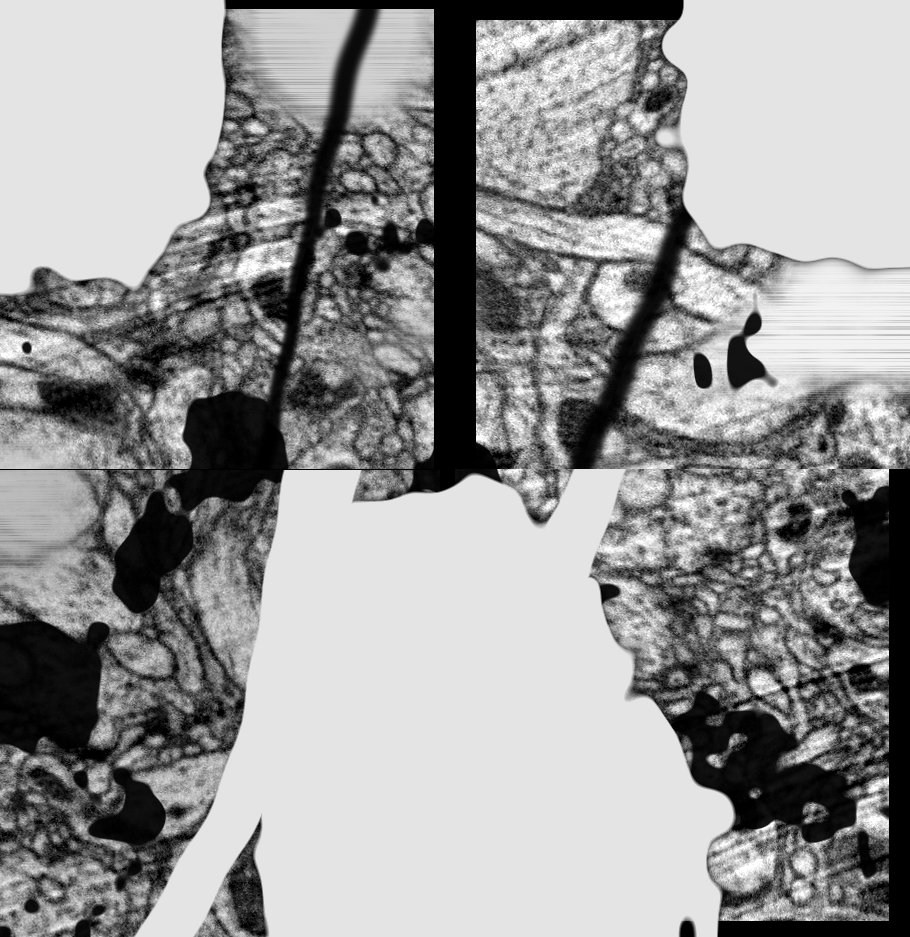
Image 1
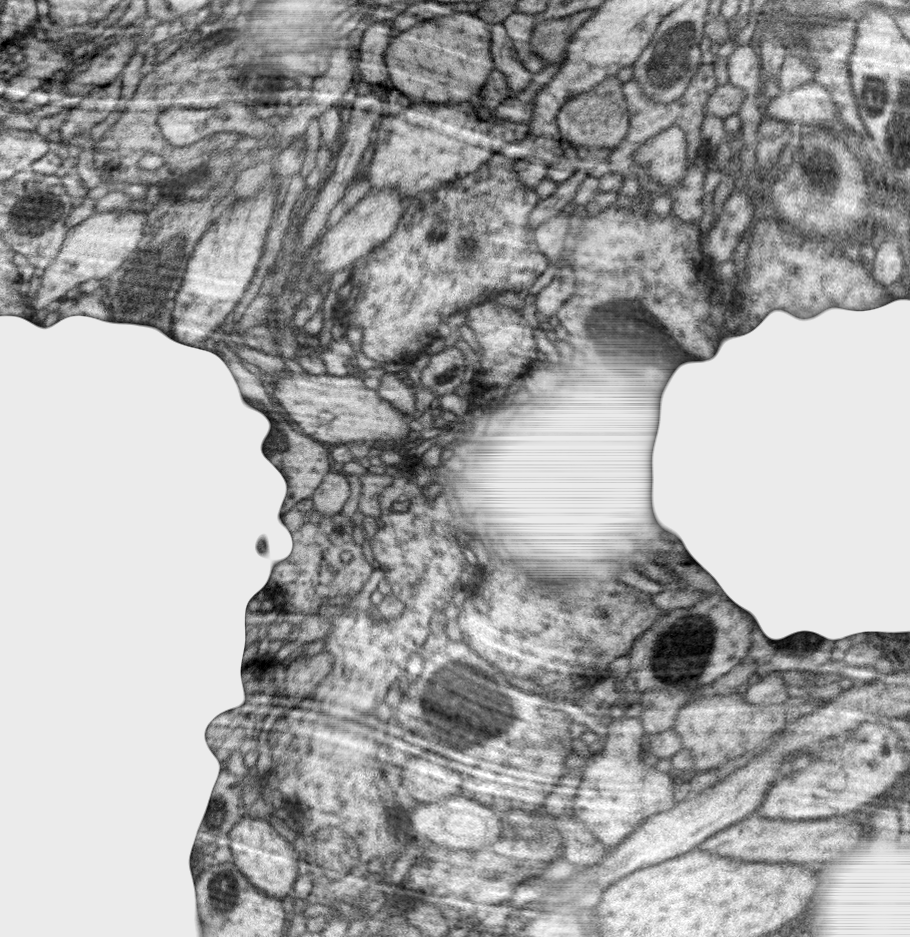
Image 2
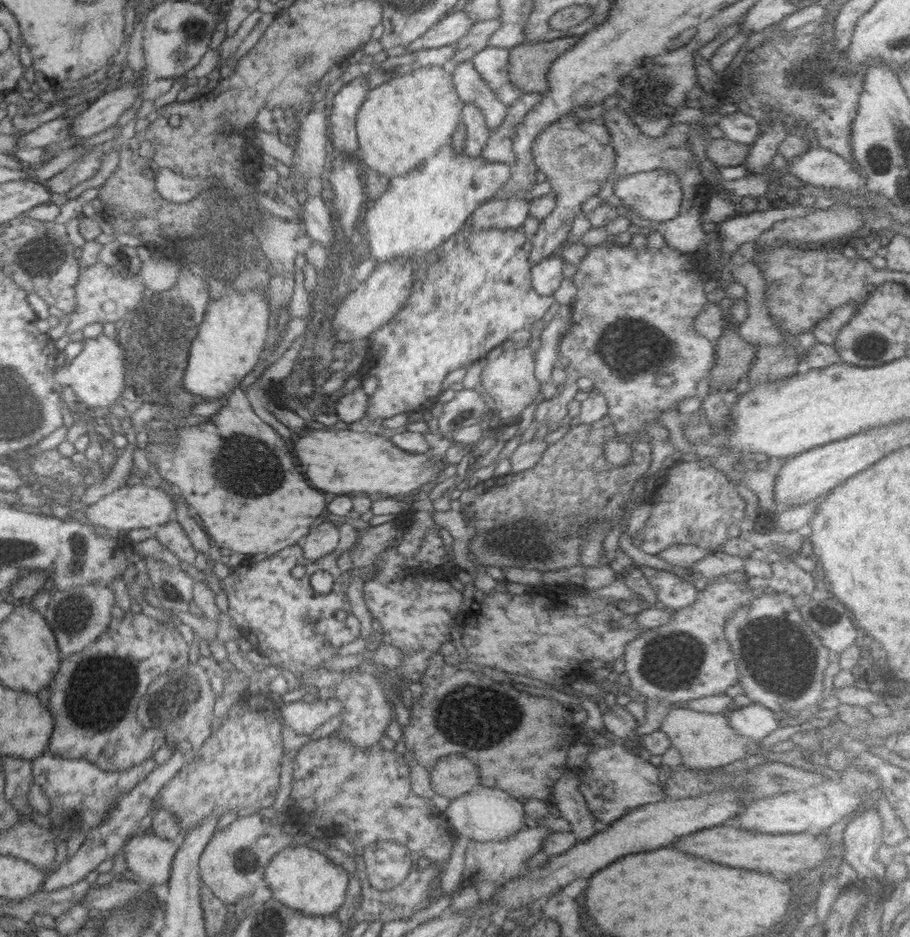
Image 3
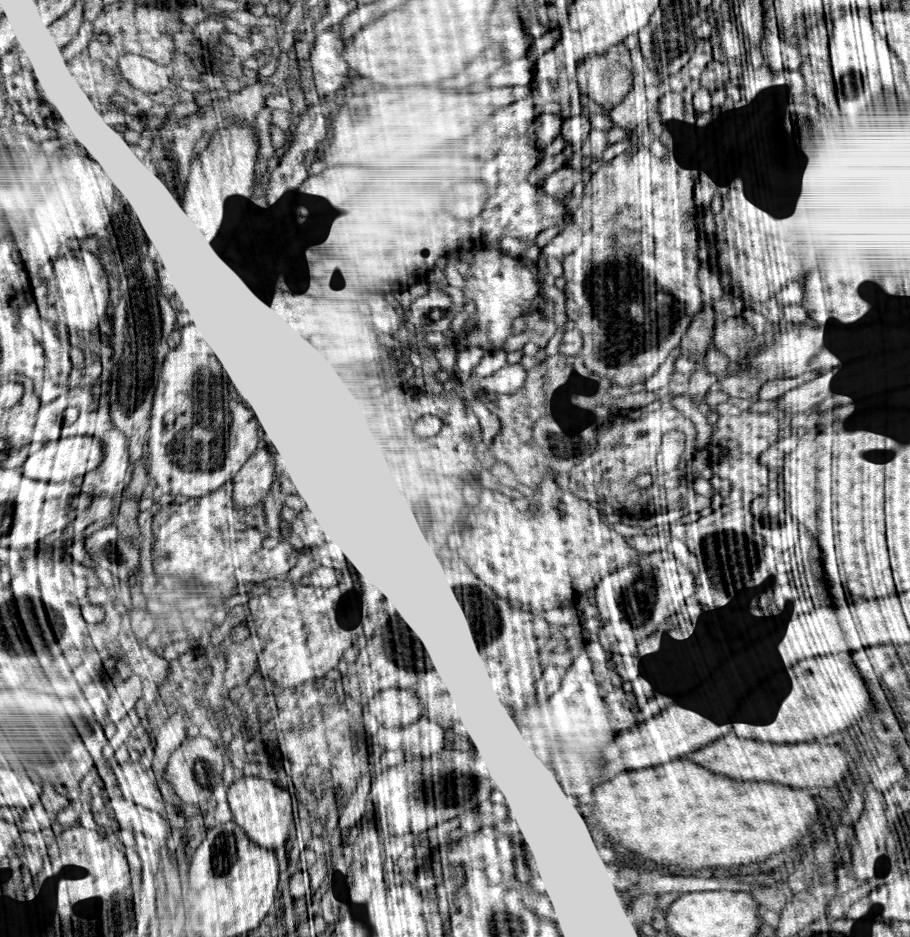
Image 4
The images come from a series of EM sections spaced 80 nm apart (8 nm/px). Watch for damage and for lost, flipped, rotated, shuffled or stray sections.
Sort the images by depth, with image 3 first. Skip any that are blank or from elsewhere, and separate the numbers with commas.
3, 2, 4, 1

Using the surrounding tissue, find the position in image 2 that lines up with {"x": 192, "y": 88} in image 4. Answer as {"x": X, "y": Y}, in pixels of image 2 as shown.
{"x": 234, "y": 125}

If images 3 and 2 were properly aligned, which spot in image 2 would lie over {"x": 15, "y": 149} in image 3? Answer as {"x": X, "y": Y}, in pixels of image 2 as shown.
{"x": 23, "y": 97}

